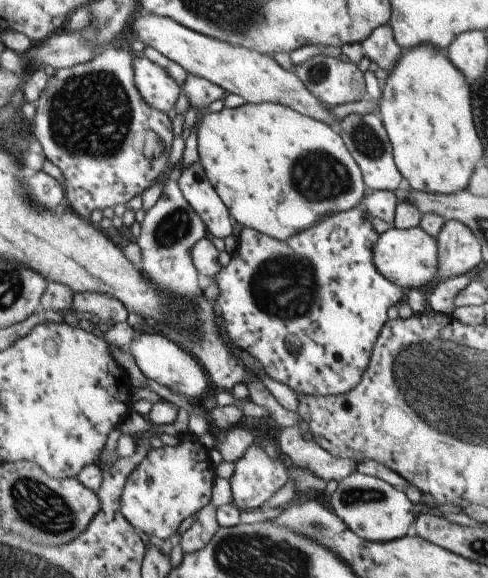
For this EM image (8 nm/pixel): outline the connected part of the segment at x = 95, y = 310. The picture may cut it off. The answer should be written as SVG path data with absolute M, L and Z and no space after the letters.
M95 292L75 293L72 312L92 314L97 326L108 320L113 320L114 323L128 323L130 316L120 300Z

